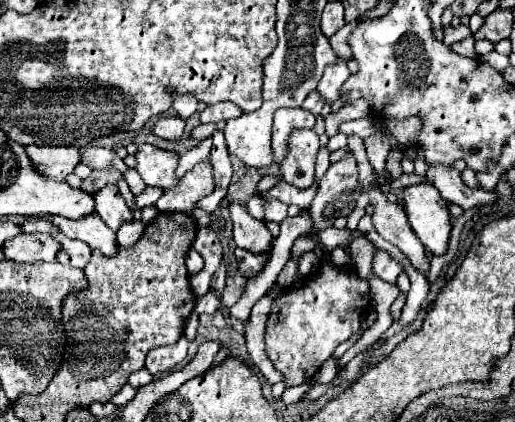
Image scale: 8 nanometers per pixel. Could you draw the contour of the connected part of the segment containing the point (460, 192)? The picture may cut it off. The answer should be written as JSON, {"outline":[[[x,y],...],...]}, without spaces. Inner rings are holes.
{"outline":[[[431,164],[427,170],[427,178],[431,184],[441,192],[441,196],[451,202],[461,206],[463,210],[473,210],[481,206],[493,206],[497,202],[495,192],[485,192],[481,188],[473,190],[463,184],[461,176],[457,170],[445,164]]]}

